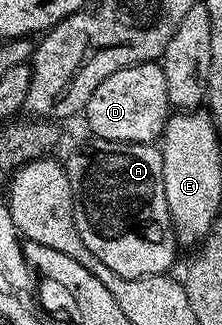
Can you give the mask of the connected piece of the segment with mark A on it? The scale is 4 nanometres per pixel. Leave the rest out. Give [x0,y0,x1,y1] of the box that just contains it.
[67,138,179,279]

